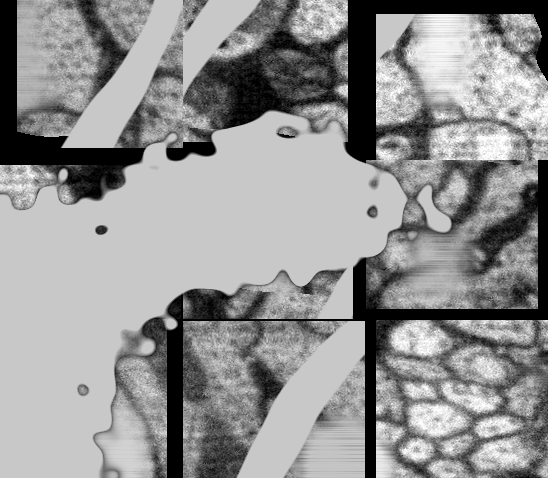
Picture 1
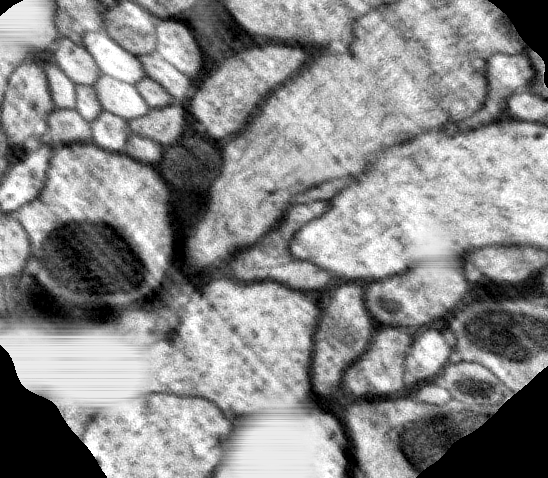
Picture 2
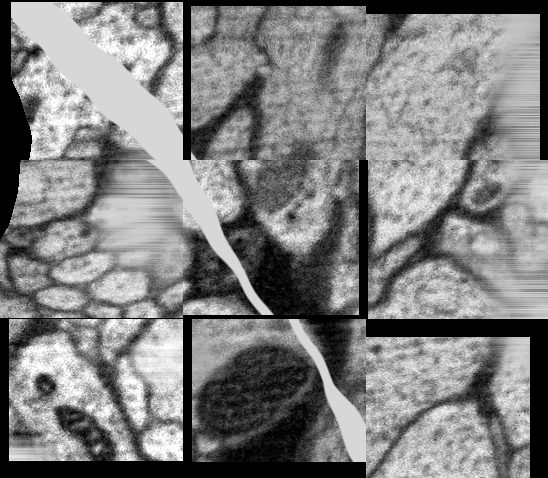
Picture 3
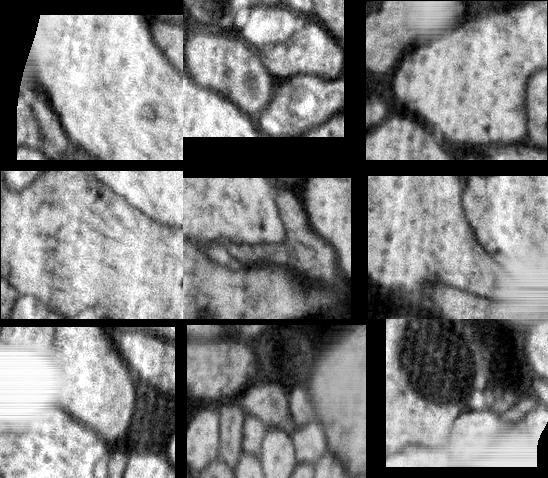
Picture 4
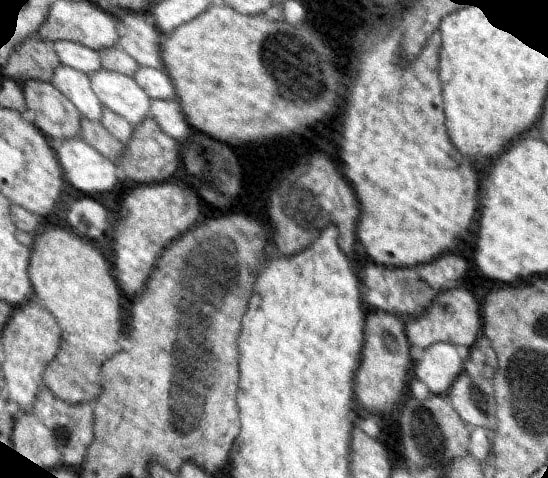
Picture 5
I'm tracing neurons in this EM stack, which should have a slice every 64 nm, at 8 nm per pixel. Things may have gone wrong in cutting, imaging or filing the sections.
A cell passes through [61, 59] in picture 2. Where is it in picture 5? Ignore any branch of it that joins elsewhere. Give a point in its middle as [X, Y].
[78, 57]

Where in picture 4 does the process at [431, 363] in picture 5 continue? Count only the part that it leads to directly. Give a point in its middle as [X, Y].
[267, 25]

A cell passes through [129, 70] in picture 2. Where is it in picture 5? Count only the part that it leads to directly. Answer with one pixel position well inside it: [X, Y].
[75, 86]

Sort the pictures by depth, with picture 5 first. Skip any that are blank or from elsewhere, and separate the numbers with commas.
5, 1, 3, 4, 2

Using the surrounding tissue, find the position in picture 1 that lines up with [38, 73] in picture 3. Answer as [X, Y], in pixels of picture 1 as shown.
[480, 34]

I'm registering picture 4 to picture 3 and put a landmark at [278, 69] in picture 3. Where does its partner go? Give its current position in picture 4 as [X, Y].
[101, 303]

